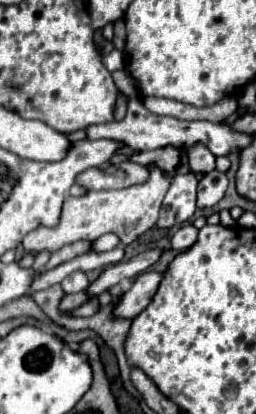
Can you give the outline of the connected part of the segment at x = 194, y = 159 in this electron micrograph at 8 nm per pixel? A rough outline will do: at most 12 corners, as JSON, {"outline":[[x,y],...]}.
{"outline":[[205,145],[189,147],[193,173],[215,169],[215,157]]}

